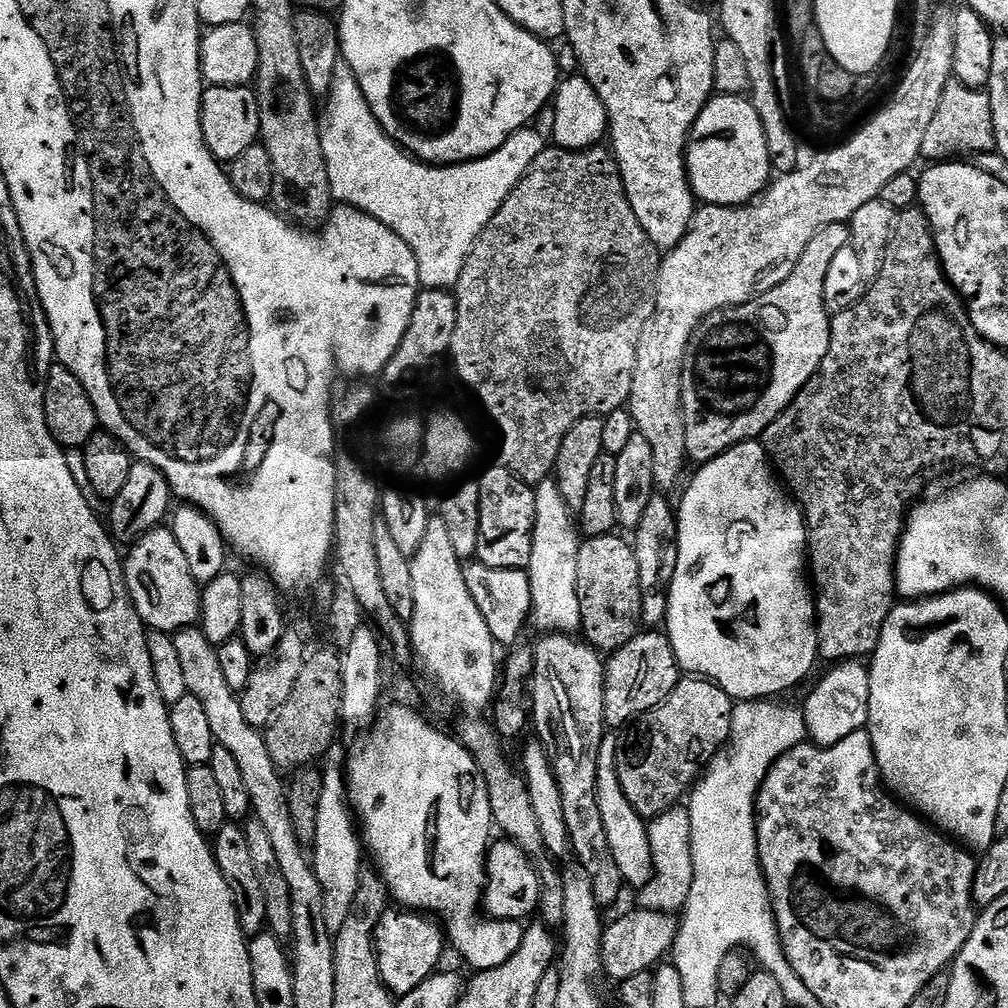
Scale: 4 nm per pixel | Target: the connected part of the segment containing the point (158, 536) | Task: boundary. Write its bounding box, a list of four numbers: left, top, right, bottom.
[122,526,202,634]

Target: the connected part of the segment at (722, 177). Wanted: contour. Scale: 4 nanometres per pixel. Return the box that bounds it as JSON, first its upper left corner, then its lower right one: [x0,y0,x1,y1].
[686,94,774,208]

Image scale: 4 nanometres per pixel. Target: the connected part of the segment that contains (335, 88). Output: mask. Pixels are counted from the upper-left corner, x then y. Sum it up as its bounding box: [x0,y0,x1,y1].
[320,62,546,289]

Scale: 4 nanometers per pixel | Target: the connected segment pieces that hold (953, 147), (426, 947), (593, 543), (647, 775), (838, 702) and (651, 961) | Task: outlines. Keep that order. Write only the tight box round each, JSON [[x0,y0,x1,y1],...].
[[921,82,995,162],[376,906,446,997],[578,534,642,654],[616,675,733,816],[802,662,870,748],[600,907,678,982]]

